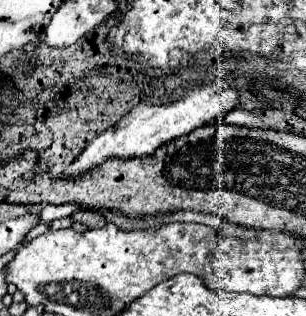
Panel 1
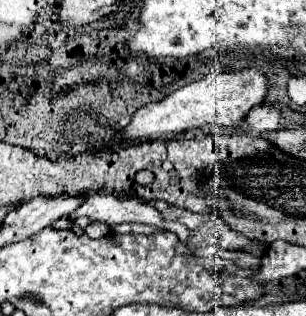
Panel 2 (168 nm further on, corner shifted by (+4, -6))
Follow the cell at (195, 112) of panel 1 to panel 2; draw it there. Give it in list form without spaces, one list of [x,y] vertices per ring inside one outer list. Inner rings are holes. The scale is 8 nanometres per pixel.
[[[247,68],[239,72],[211,72],[201,80],[195,80],[171,92],[161,102],[139,108],[131,122],[117,134],[117,140],[121,140],[121,144],[133,144],[137,140],[155,138],[159,134],[161,138],[173,138],[179,132],[213,124],[239,126],[245,120],[247,112],[265,100],[267,86],[267,76],[257,68]]]

